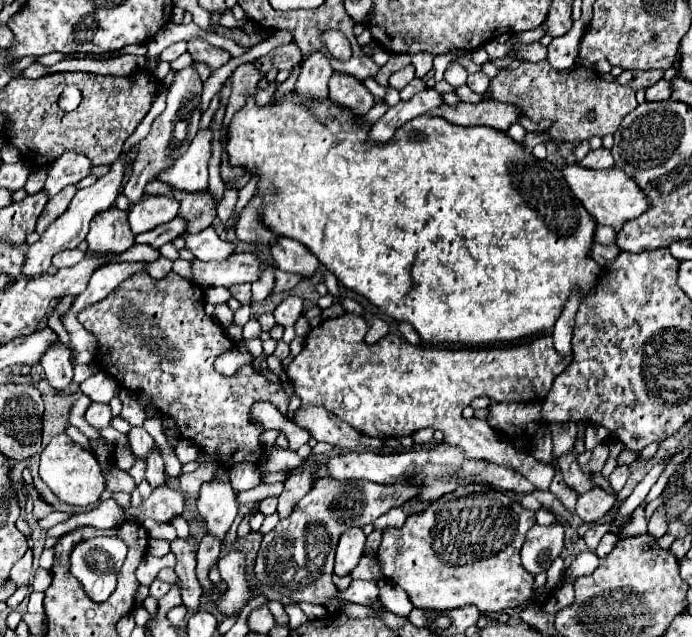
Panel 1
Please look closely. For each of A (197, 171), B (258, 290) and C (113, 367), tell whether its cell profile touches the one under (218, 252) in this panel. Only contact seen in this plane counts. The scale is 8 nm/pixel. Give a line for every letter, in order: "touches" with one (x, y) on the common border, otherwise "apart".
A: apart
B: apart
C: apart

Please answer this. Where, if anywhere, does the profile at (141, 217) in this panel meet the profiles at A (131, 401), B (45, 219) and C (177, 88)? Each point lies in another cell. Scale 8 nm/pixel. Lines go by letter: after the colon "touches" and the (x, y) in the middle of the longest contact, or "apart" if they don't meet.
A: apart
B: apart
C: touches (139, 201)

